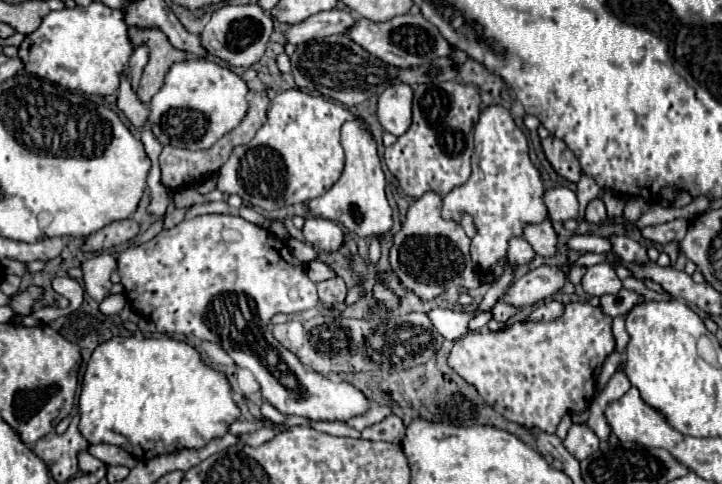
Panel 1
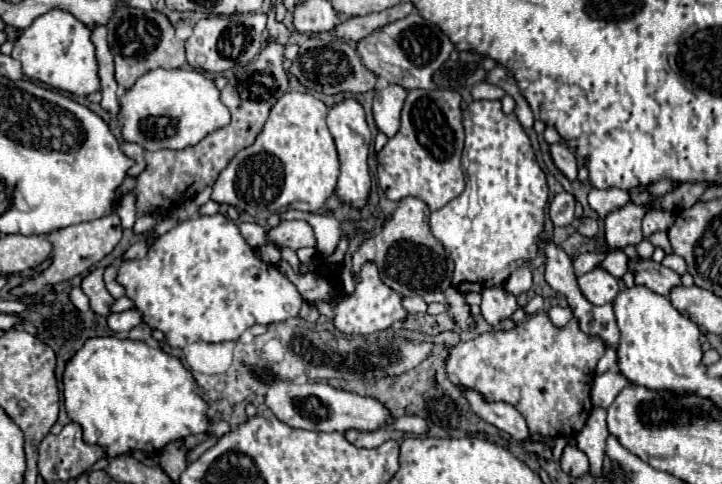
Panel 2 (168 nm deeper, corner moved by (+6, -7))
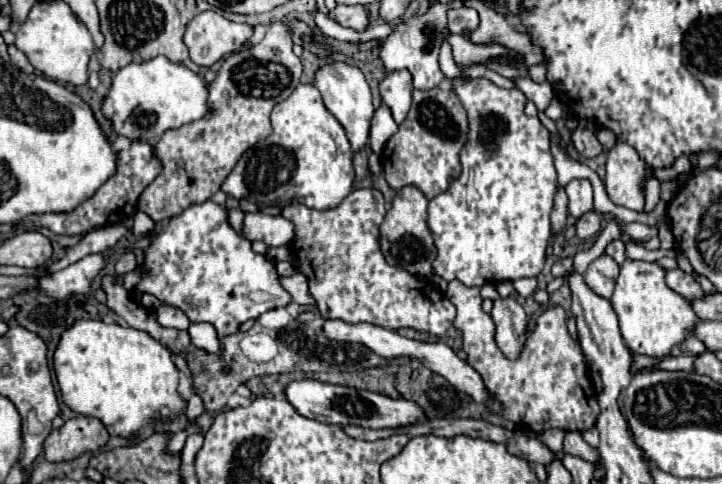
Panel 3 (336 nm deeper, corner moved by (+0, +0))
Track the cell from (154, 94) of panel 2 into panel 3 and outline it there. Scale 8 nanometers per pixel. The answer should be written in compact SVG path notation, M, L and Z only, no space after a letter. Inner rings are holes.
M166 57L128 63L112 75L108 93L102 99L102 115L112 123L116 135L156 143L166 129L178 129L206 115L206 83L200 75Z

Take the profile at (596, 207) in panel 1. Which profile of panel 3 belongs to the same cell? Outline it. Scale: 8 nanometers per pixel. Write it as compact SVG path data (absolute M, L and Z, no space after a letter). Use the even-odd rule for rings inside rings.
M588 211L576 221L576 237L580 239L594 237L600 233L600 229L602 229L602 219L596 211Z

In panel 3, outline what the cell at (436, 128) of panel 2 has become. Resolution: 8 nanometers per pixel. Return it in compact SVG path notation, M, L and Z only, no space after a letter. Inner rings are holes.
M430 89L412 91L412 109L398 133L394 133L382 149L380 163L384 167L384 177L392 189L402 189L406 185L418 187L426 199L436 197L446 191L450 181L460 173L458 153L466 141L468 119L462 103L454 97L452 89Z

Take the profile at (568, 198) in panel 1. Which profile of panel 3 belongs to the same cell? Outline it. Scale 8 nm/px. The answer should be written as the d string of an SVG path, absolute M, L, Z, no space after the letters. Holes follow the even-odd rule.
M572 179L566 185L568 193L568 213L580 217L592 209L592 183L588 179Z

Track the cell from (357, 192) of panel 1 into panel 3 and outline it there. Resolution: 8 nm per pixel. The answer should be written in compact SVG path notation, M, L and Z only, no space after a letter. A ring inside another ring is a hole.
M334 61L334 63L328 63L328 65L320 67L314 73L314 87L322 93L326 109L346 129L346 135L348 135L348 139L352 143L352 151L358 151L360 147L364 147L366 139L368 139L368 133L370 133L370 121L372 121L374 105L372 105L370 87L368 87L362 71L358 67L354 67L354 65Z

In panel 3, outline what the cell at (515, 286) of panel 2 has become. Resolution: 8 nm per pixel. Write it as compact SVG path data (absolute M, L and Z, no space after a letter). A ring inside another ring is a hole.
M518 279L518 281L514 283L514 287L516 287L516 291L518 291L522 297L528 297L528 295L532 295L532 293L536 291L536 279Z

